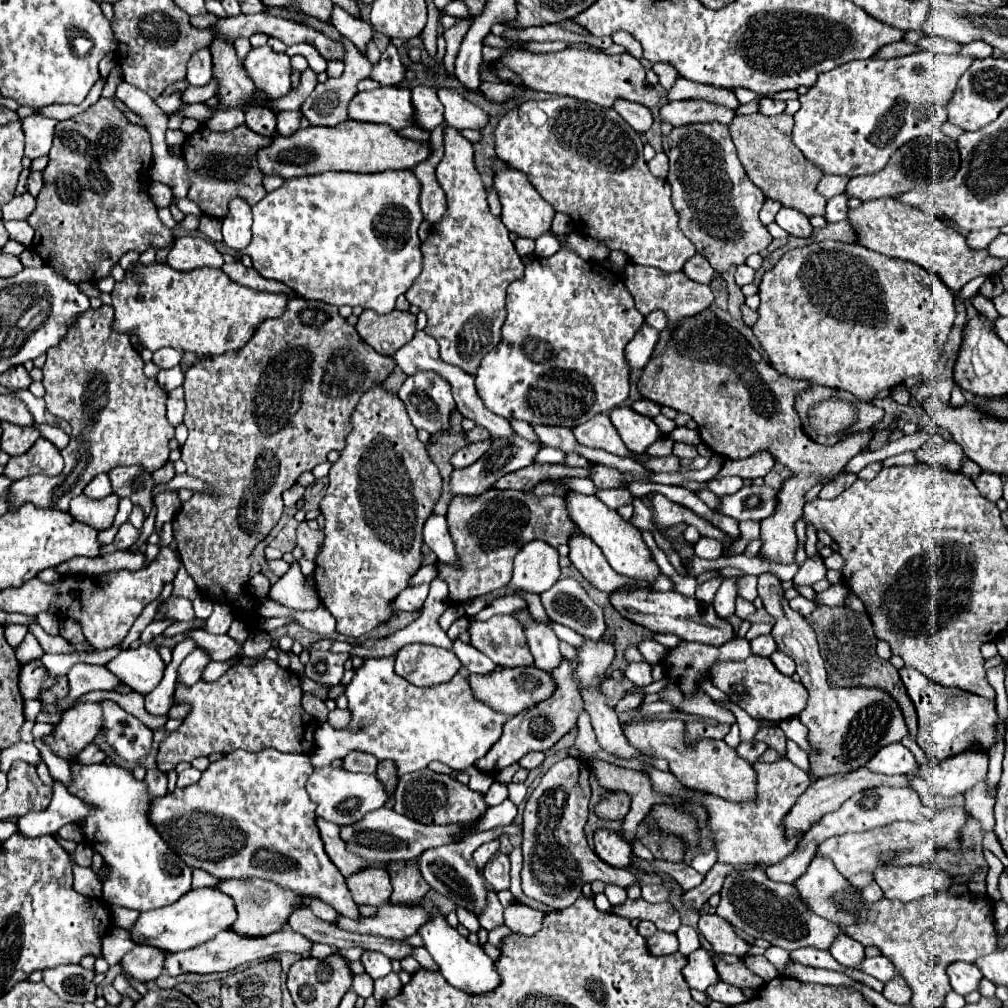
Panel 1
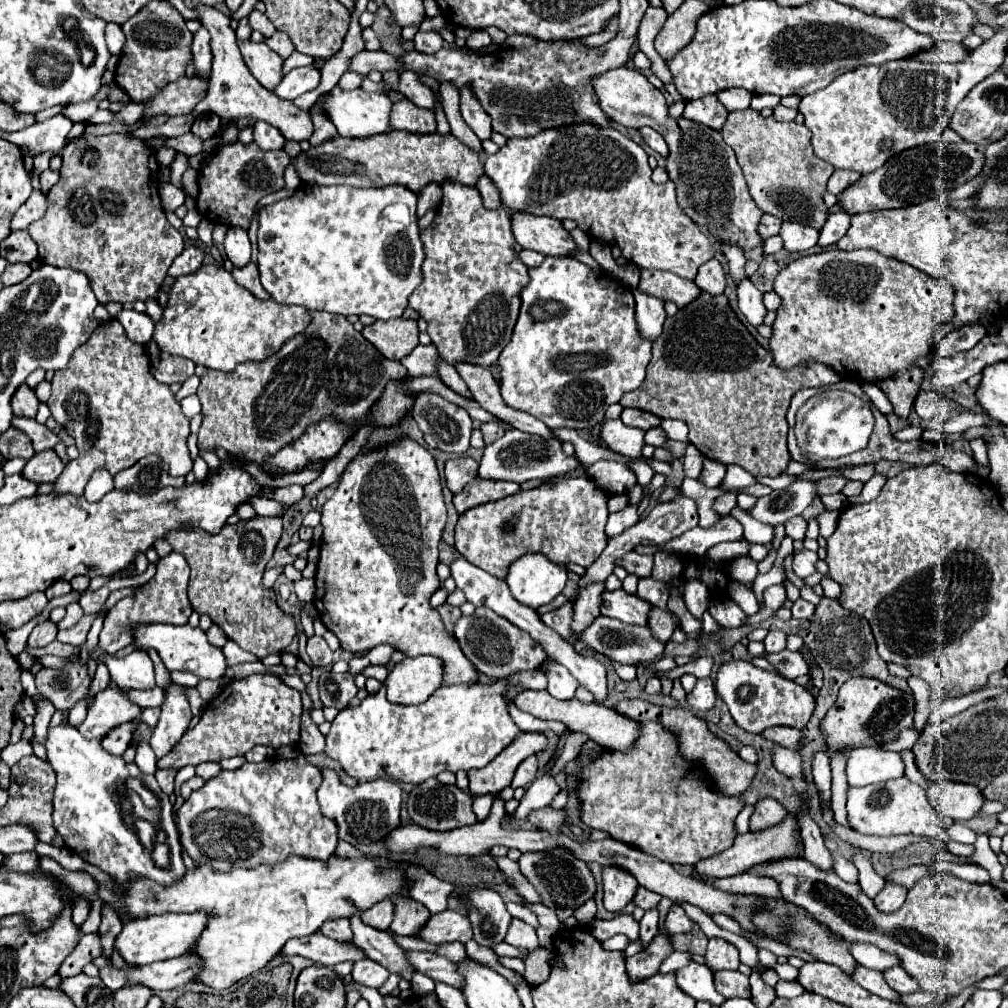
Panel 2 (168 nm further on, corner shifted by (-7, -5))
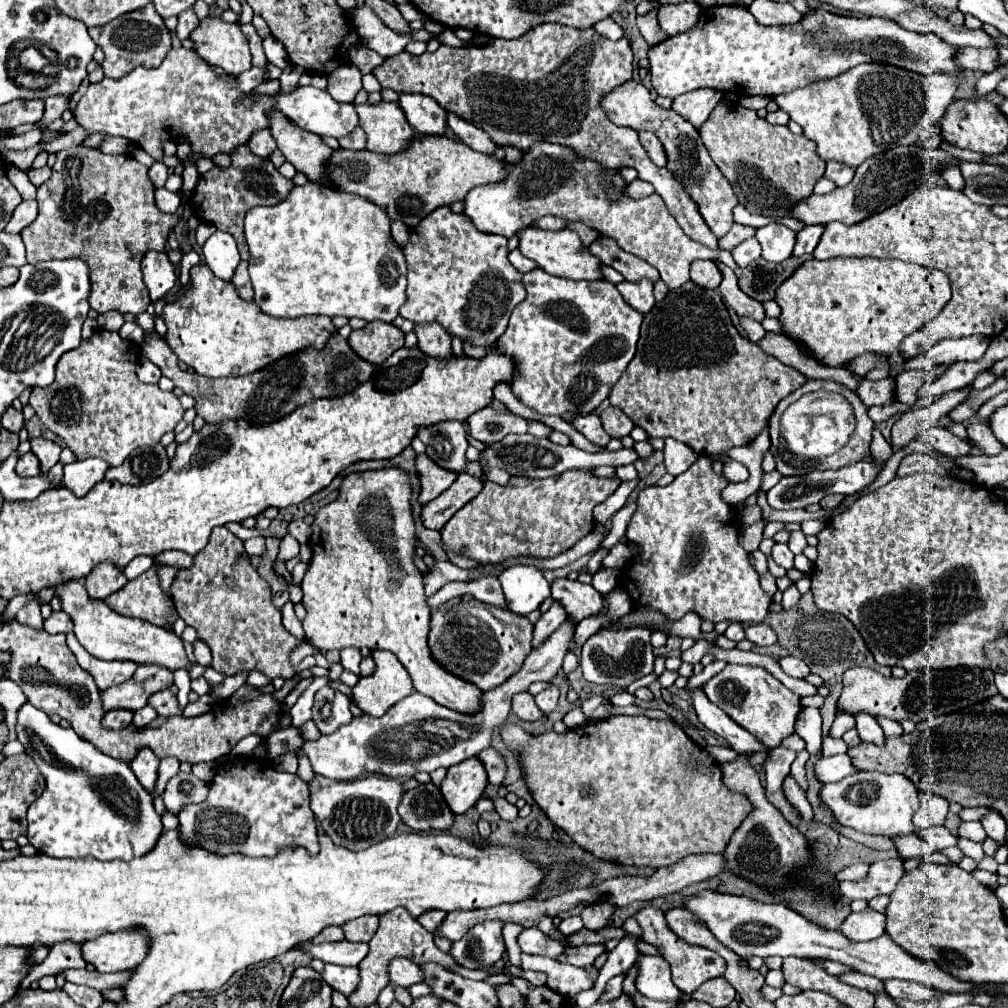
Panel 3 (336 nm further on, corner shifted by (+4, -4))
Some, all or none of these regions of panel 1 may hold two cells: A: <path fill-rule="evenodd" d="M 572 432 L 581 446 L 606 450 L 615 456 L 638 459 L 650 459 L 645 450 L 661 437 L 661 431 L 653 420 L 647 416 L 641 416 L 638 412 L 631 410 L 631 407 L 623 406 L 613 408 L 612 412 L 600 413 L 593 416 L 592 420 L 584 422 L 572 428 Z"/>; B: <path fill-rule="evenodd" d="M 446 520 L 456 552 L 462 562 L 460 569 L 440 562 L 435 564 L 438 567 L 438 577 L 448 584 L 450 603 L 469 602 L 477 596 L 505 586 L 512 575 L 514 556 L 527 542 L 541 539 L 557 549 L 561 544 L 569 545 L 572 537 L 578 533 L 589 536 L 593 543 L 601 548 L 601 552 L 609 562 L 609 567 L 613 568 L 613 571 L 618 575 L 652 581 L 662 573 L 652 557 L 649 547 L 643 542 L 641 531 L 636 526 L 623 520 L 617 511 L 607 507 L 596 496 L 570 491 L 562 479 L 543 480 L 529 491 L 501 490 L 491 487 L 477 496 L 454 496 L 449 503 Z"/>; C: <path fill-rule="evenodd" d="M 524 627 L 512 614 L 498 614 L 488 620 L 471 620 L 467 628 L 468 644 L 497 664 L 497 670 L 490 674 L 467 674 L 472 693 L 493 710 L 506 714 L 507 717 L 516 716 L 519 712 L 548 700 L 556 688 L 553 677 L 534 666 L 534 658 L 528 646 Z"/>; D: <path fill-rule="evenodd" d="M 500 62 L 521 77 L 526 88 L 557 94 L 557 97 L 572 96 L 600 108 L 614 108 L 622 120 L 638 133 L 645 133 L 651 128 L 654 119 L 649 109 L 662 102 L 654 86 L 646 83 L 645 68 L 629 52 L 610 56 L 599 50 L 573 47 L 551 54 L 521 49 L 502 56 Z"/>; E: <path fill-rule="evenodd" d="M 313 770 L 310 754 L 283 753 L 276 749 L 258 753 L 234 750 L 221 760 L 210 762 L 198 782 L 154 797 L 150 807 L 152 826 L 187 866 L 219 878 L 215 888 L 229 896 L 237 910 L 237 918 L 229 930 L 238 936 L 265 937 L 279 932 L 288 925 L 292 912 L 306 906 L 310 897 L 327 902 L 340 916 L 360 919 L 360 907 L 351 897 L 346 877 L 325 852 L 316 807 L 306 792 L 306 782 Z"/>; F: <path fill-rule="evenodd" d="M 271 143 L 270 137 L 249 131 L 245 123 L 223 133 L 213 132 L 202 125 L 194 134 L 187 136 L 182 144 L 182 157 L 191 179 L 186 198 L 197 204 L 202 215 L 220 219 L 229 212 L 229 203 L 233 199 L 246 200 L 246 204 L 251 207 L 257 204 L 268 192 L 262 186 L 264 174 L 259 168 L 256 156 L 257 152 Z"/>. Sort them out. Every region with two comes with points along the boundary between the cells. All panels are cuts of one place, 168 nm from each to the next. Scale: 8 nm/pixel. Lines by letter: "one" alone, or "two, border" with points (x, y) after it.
A: two, border (608, 413), (608, 419), (623, 443), (635, 453), (644, 453)
B: two, border (569, 490), (564, 498), (566, 509), (572, 522), (580, 532)
C: two, border (533, 665), (515, 667), (497, 667)
D: two, border (614, 107), (614, 103), (619, 98), (622, 98), (628, 101), (639, 102), (648, 109)
E: two, border (219, 879), (254, 876), (267, 878), (285, 888), (301, 891), (307, 899)
F: one

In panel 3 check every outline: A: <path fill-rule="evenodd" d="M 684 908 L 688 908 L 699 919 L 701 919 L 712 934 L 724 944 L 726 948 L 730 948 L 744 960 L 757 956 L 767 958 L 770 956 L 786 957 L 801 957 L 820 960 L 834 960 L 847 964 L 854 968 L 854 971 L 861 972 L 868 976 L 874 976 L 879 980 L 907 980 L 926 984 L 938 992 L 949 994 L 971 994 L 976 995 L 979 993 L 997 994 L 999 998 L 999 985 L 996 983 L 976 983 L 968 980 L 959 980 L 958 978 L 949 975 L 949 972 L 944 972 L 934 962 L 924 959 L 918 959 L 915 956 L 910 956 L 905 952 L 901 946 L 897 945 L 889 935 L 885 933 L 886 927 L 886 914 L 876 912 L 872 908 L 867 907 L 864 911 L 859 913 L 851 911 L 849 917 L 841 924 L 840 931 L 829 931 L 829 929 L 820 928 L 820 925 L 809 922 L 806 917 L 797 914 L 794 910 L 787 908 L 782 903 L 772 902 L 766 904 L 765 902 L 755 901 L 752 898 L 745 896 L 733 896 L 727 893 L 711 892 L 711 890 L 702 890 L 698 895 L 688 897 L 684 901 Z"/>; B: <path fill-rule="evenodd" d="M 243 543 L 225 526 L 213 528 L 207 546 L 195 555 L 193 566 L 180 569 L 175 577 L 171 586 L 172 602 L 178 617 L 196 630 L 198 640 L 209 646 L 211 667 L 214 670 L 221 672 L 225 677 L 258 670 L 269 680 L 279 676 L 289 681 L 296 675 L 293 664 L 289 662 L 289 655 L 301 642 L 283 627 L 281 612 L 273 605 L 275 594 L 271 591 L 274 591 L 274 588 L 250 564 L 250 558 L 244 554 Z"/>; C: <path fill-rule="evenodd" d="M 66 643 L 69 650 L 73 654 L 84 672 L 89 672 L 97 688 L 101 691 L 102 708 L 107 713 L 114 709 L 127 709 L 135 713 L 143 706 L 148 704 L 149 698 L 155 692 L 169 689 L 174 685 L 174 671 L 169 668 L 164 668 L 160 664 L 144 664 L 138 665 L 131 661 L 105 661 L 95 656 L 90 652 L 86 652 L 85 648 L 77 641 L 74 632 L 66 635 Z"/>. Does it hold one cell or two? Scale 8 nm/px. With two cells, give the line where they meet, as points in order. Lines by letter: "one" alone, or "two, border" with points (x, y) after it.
A: two, border (840, 930), (848, 939), (859, 942), (874, 939), (884, 933)
B: one
C: two, border (138, 665), (131, 677), (101, 692)

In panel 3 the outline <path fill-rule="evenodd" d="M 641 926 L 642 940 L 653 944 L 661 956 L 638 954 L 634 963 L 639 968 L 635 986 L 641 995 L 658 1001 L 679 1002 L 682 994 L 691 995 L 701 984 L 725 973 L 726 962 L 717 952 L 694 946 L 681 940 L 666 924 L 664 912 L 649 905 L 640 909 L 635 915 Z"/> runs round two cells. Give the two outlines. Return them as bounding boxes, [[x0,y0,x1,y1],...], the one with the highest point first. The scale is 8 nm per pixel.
[[635,905,726,995],[635,954,682,1002]]

